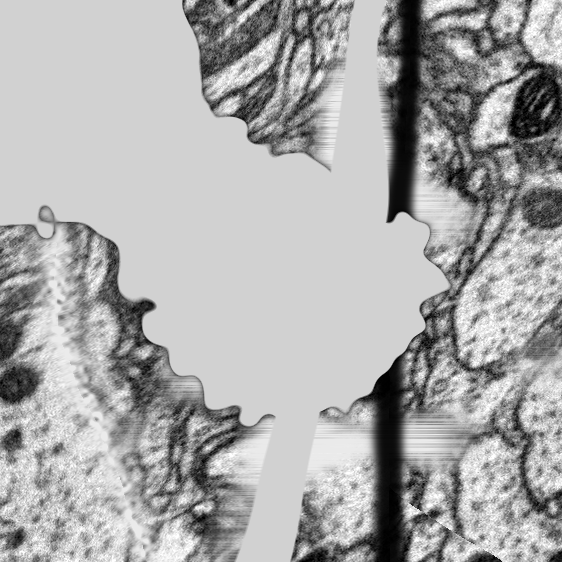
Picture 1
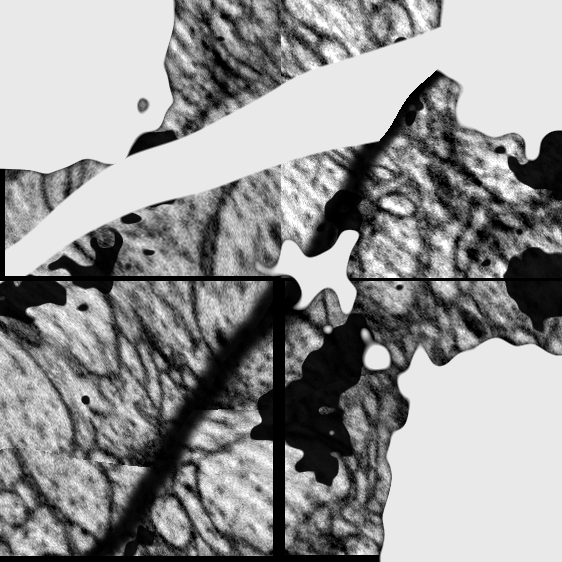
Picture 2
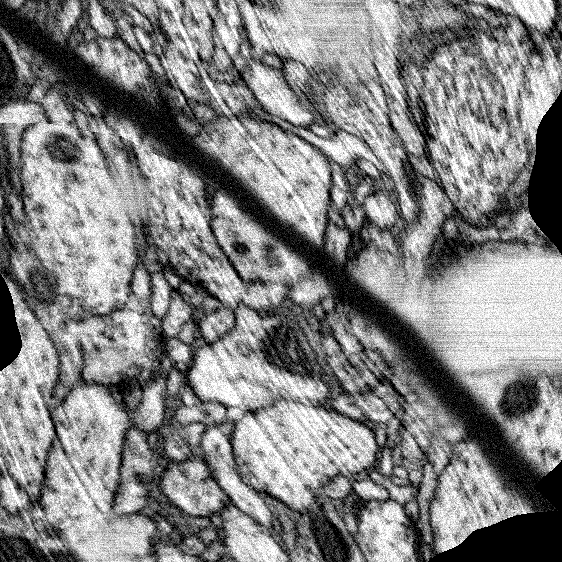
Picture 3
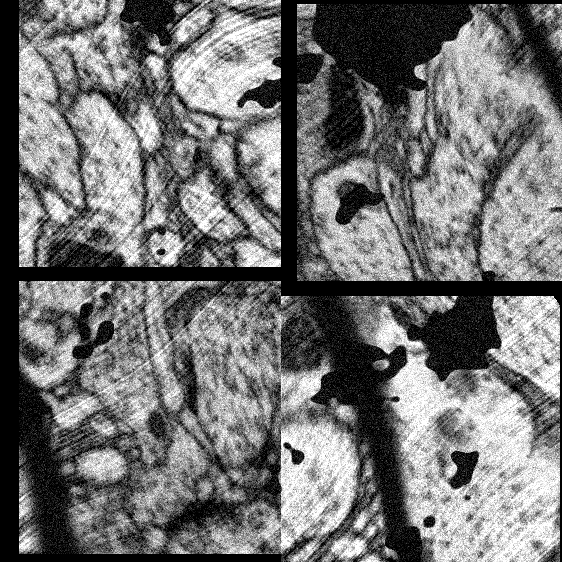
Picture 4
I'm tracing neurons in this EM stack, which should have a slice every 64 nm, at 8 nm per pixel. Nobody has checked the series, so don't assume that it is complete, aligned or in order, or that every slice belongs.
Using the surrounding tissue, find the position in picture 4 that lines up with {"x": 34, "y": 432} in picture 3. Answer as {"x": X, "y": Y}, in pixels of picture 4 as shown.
{"x": 63, "y": 145}

